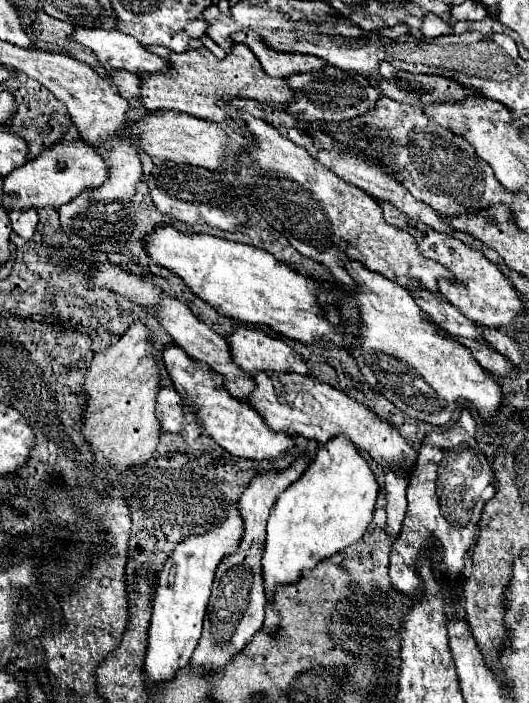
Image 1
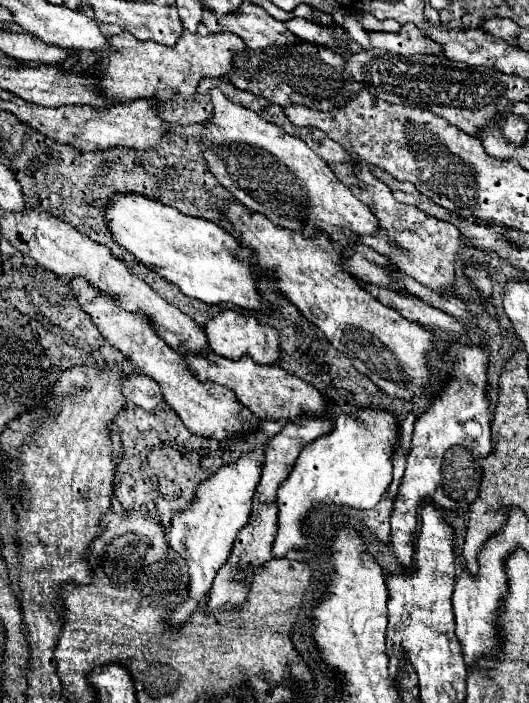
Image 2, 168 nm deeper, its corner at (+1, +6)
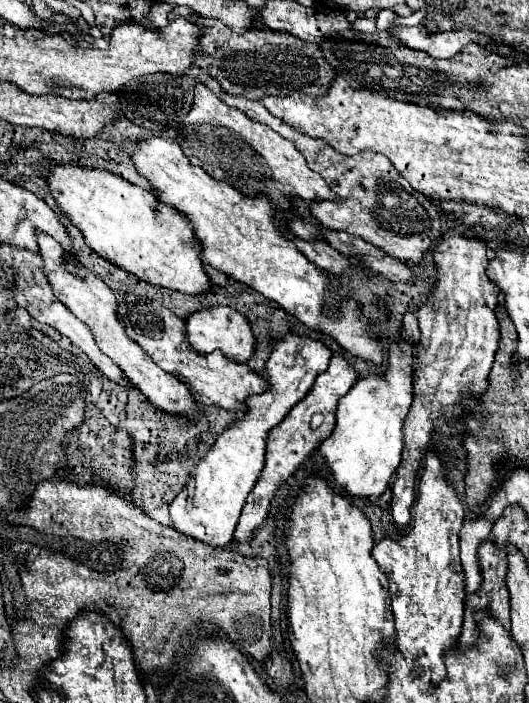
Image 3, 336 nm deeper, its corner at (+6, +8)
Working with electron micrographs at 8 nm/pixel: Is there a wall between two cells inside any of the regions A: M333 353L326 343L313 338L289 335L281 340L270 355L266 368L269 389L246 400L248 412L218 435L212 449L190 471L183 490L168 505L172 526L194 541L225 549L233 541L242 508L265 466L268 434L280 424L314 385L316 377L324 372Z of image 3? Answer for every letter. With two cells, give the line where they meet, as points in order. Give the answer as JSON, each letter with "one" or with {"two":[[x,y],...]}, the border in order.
{"A":"one"}

